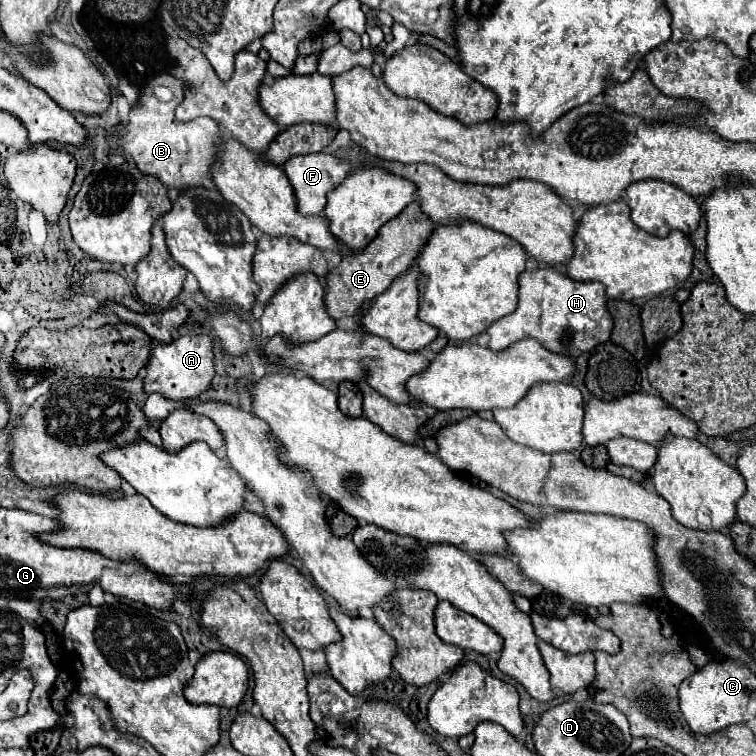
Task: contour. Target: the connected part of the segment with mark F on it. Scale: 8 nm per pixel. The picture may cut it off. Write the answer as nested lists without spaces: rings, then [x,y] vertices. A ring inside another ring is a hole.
[[[311,153],[311,155],[297,155],[289,161],[285,161],[283,171],[293,187],[295,199],[297,199],[297,211],[301,215],[319,215],[325,207],[325,197],[329,191],[341,185],[341,181],[349,175],[349,165],[339,163],[331,153]]]

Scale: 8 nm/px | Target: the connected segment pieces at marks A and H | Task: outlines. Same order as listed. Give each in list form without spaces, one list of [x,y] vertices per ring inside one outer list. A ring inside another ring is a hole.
[[[177,335],[169,343],[157,343],[151,351],[149,363],[145,365],[147,377],[143,379],[143,389],[147,395],[159,393],[165,399],[183,403],[189,397],[197,397],[199,393],[209,389],[209,383],[215,375],[213,371],[215,347],[209,335]]]
[[[551,267],[523,271],[519,277],[517,309],[489,325],[485,331],[489,335],[487,347],[501,351],[515,341],[533,337],[545,349],[577,359],[581,353],[591,351],[597,343],[605,343],[609,339],[613,321],[605,309],[605,303],[605,285],[599,281],[573,281]]]

